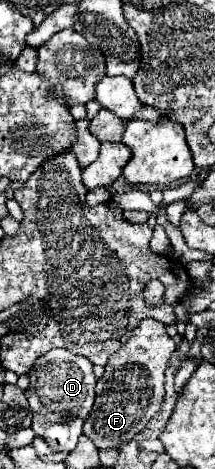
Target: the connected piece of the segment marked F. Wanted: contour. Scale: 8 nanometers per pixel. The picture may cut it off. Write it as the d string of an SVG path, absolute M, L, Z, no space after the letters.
M144 318L128 342L110 356L104 376L96 382L94 408L84 424L84 436L88 436L98 450L122 448L122 444L130 442L130 438L154 418L164 402L164 372L174 350L176 344L166 334L166 326L154 318Z

